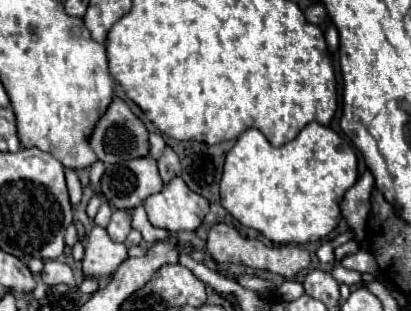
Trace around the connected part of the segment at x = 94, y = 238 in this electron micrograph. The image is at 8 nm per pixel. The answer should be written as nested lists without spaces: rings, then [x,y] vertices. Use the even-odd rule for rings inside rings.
[[[93,226],[87,236],[85,256],[83,256],[83,272],[85,276],[111,276],[119,264],[127,258],[127,246],[113,242],[105,228]]]

